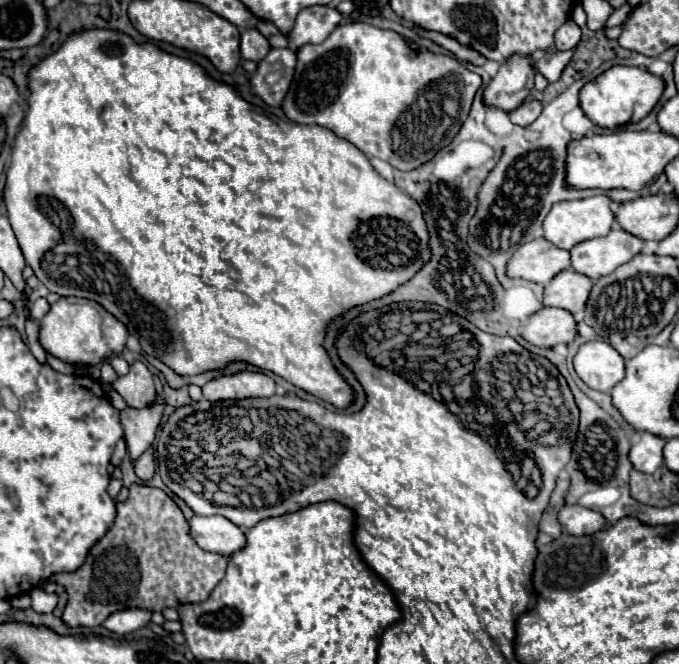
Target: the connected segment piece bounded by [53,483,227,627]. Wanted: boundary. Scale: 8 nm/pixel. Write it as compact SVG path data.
M131 485L129 499L117 503L117 517L113 527L103 539L99 539L89 551L85 563L73 573L53 575L53 581L63 583L69 595L63 611L63 621L69 627L97 627L111 613L125 607L143 607L149 611L163 611L165 607L177 607L183 603L199 603L209 597L213 587L223 579L227 559L219 553L203 551L189 535L187 519L181 509L161 491L147 485Z

